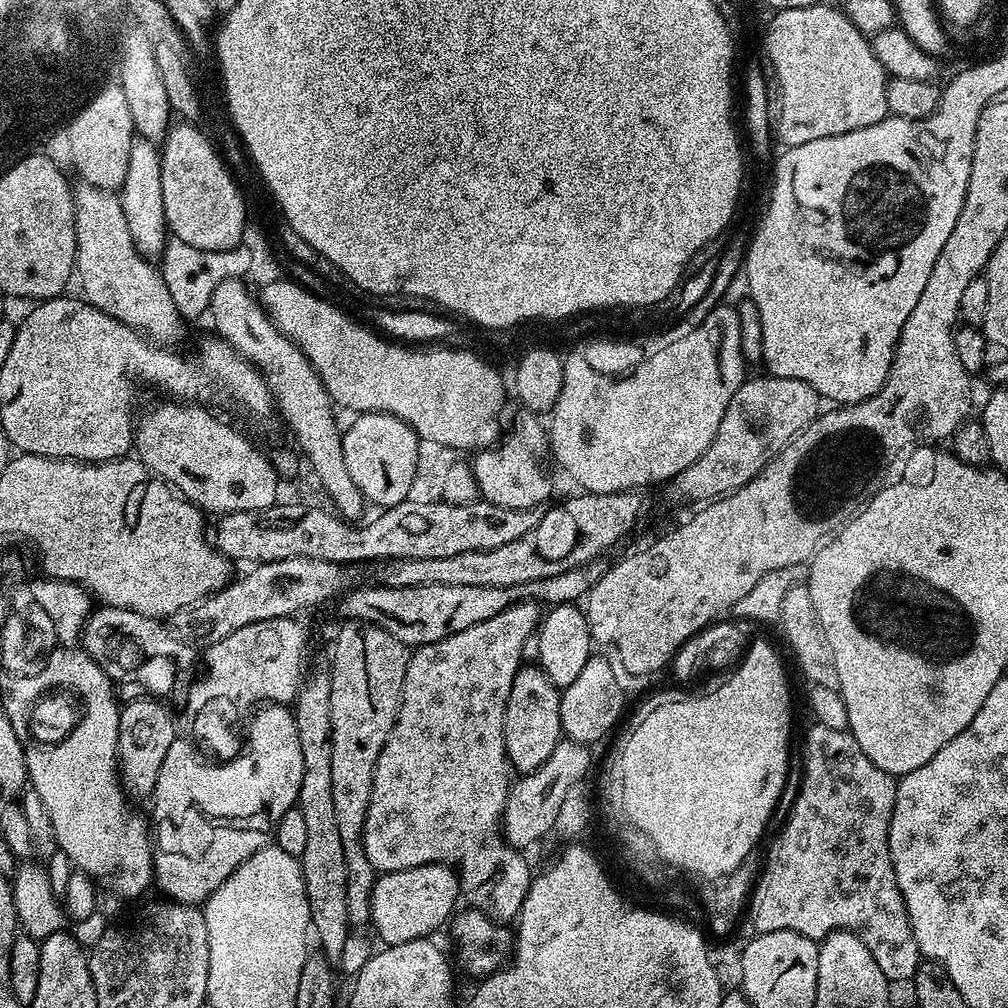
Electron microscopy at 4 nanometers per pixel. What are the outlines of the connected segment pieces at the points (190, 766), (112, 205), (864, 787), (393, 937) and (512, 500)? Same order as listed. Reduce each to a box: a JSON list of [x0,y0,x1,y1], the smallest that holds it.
[[150,704,304,905],[74,182,185,346],[746,723,922,982],[370,864,461,945],[471,414,552,510]]

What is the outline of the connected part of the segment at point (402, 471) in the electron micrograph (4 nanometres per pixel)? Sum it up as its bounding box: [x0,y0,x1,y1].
[342,412,420,509]

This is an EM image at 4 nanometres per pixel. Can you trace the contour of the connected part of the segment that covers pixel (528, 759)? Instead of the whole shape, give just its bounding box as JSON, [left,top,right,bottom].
[504,666,562,774]

